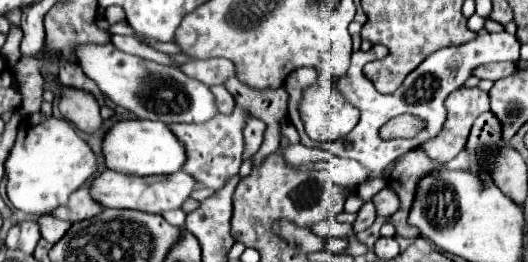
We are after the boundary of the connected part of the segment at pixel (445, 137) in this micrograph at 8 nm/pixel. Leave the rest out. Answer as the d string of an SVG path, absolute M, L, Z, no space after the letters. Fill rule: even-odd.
M462 86L446 98L446 110L448 120L444 124L444 132L440 132L436 140L422 144L424 152L428 152L428 156L438 160L440 164L450 162L460 150L464 150L474 120L478 118L478 114L490 110L490 94L486 90L480 90L478 86Z

